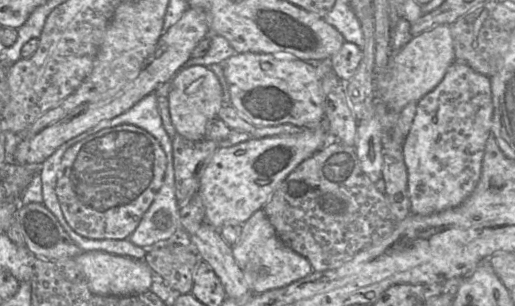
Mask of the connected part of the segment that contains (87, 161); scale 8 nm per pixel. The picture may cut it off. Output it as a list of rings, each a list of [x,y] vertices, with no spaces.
[[[134,125],[106,128],[83,139],[65,152],[57,172],[56,194],[66,221],[87,239],[128,239],[161,188],[166,164],[159,142]]]

